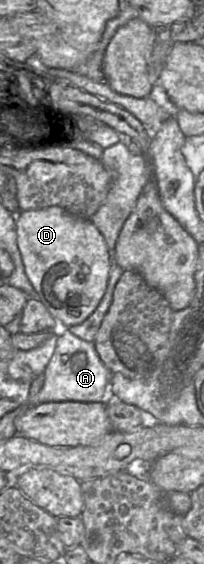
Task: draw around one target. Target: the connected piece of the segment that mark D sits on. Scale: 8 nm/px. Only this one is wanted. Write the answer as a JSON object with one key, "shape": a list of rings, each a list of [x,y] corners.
{"shape":[[[50,206],[21,212],[17,235],[26,275],[59,327],[69,328],[85,321],[99,305],[110,272],[109,250],[97,227],[90,219]]]}

